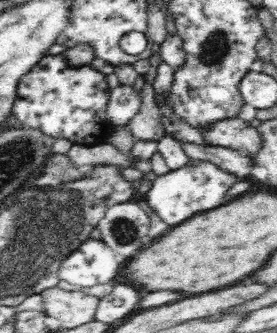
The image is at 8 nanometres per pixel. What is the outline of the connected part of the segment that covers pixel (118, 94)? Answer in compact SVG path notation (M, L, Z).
M117 86L108 96L105 120L113 126L125 126L141 109L141 93L131 86Z

